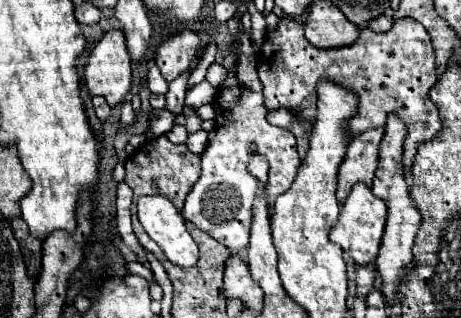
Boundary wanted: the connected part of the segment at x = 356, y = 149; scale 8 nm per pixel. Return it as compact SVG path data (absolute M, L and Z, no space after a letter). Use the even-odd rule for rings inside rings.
M384 128L368 130L356 136L346 150L346 156L338 168L336 198L342 206L354 184L372 186L372 178L378 166L378 146L384 136Z

